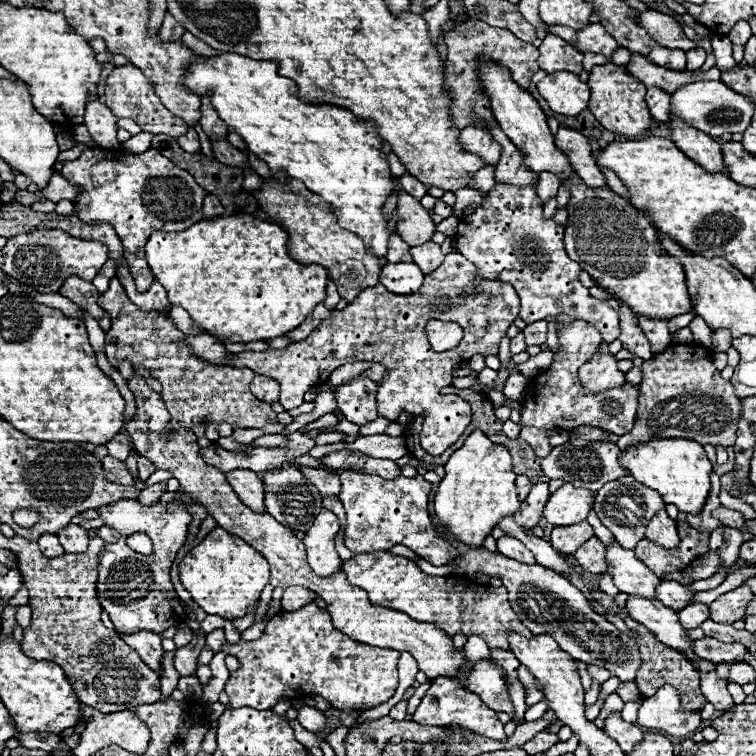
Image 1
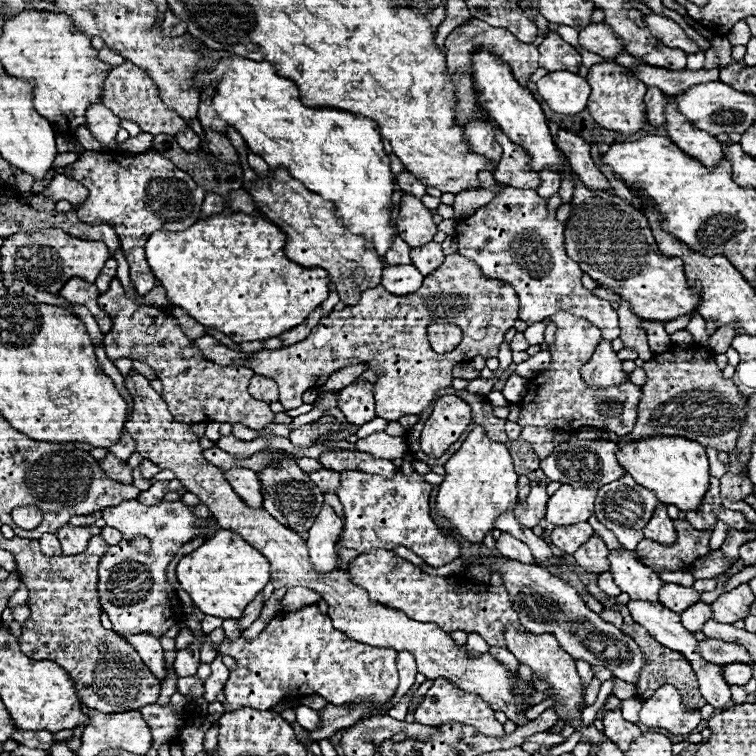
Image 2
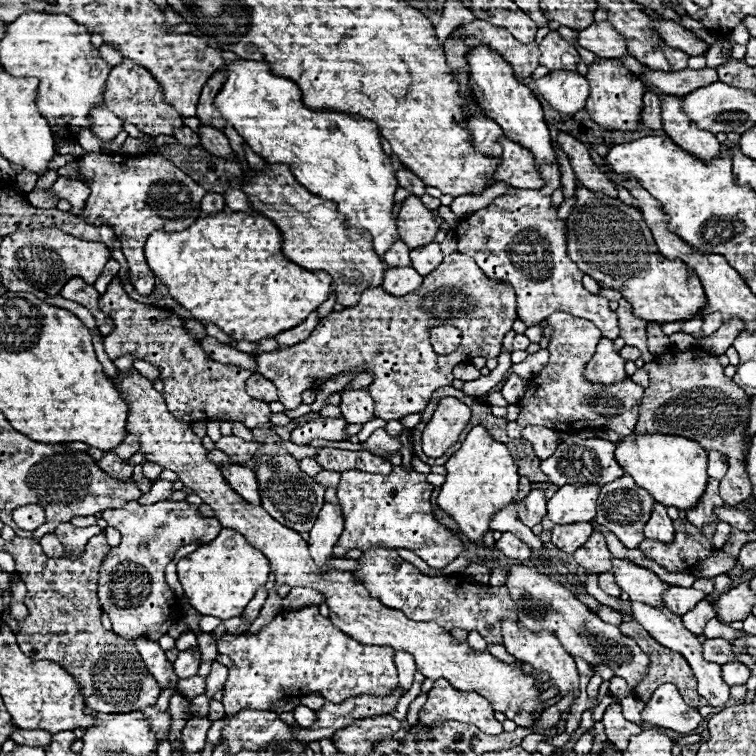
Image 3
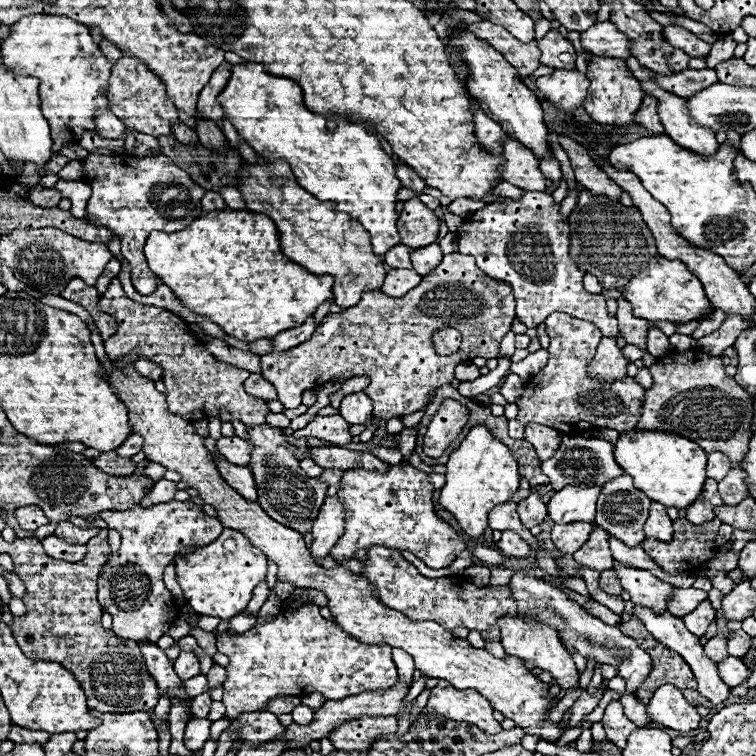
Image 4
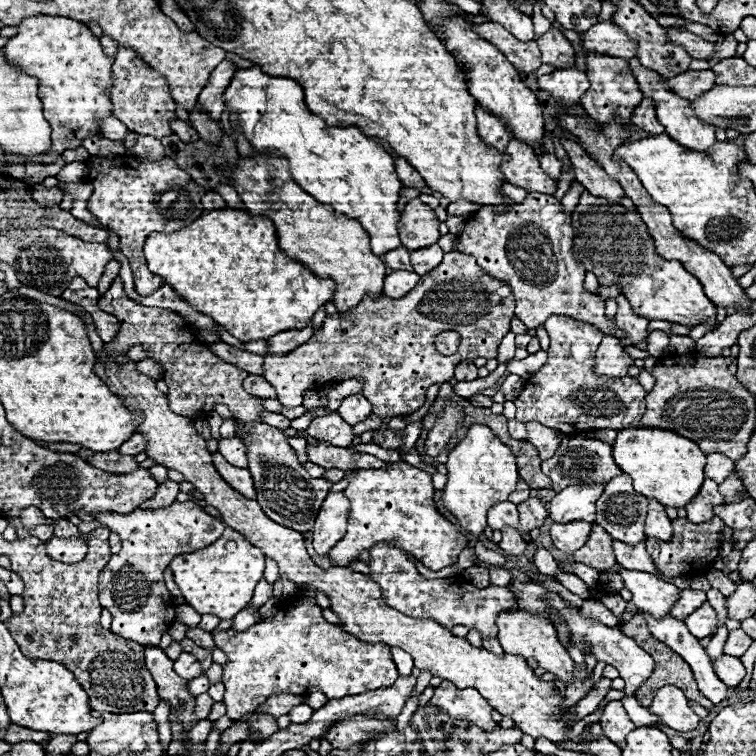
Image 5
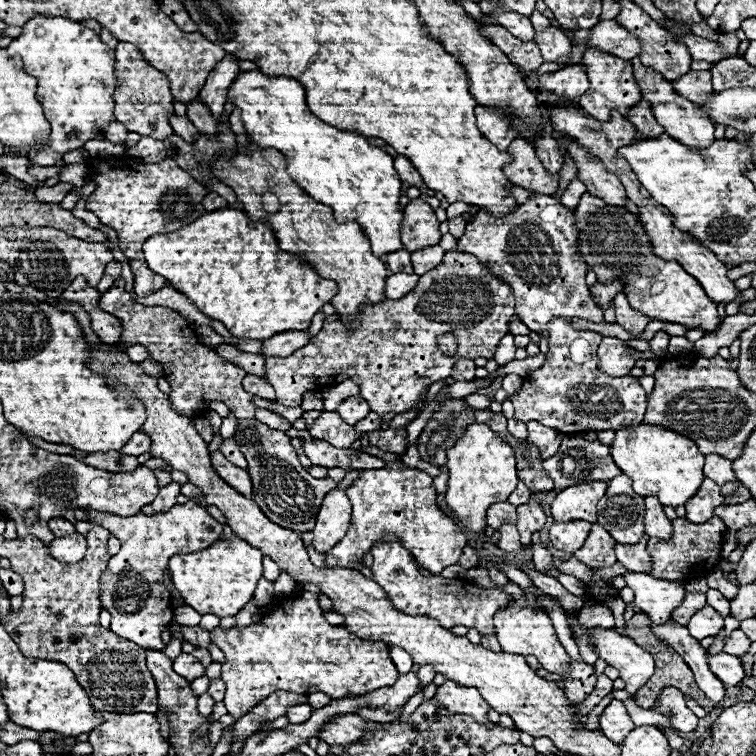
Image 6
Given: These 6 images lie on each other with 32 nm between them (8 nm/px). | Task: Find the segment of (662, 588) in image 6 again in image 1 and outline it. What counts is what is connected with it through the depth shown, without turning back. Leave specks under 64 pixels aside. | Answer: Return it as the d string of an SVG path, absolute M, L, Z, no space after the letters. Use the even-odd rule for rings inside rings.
M612 542L606 550L606 562L606 572L612 576L612 582L620 588L620 592L654 598L656 580L660 578L650 572L640 560L636 560L632 550L626 550L620 544Z

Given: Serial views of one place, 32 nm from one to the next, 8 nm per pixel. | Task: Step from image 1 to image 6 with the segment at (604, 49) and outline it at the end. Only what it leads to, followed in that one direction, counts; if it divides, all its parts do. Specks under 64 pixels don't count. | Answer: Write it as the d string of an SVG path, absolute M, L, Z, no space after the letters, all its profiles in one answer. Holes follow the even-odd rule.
M614 20L598 22L590 30L586 48L598 48L624 60L632 60L640 54L640 42L630 32L620 28L620 24L616 24Z

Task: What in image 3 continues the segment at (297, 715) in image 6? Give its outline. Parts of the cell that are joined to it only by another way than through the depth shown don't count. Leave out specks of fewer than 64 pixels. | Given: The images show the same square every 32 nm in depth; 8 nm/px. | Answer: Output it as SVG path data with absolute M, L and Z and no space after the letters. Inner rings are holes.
M298 706L298 708L294 708L294 718L296 718L298 726L310 728L316 722L316 712L310 710L308 706Z

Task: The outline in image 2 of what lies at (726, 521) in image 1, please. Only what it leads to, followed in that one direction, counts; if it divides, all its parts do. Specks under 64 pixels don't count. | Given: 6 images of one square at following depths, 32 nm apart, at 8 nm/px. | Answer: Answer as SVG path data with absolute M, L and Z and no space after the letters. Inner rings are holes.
M718 508L718 510L714 512L714 516L716 516L720 522L728 524L730 528L736 528L736 530L748 530L748 522L746 522L746 518L744 518L742 512L726 510L726 508Z

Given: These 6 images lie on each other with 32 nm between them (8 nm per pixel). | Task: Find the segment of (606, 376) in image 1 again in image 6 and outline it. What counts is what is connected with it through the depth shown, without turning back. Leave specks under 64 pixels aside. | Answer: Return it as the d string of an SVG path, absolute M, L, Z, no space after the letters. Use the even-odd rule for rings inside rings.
M606 336L598 346L598 370L608 376L626 376L636 364L628 346L612 336Z

